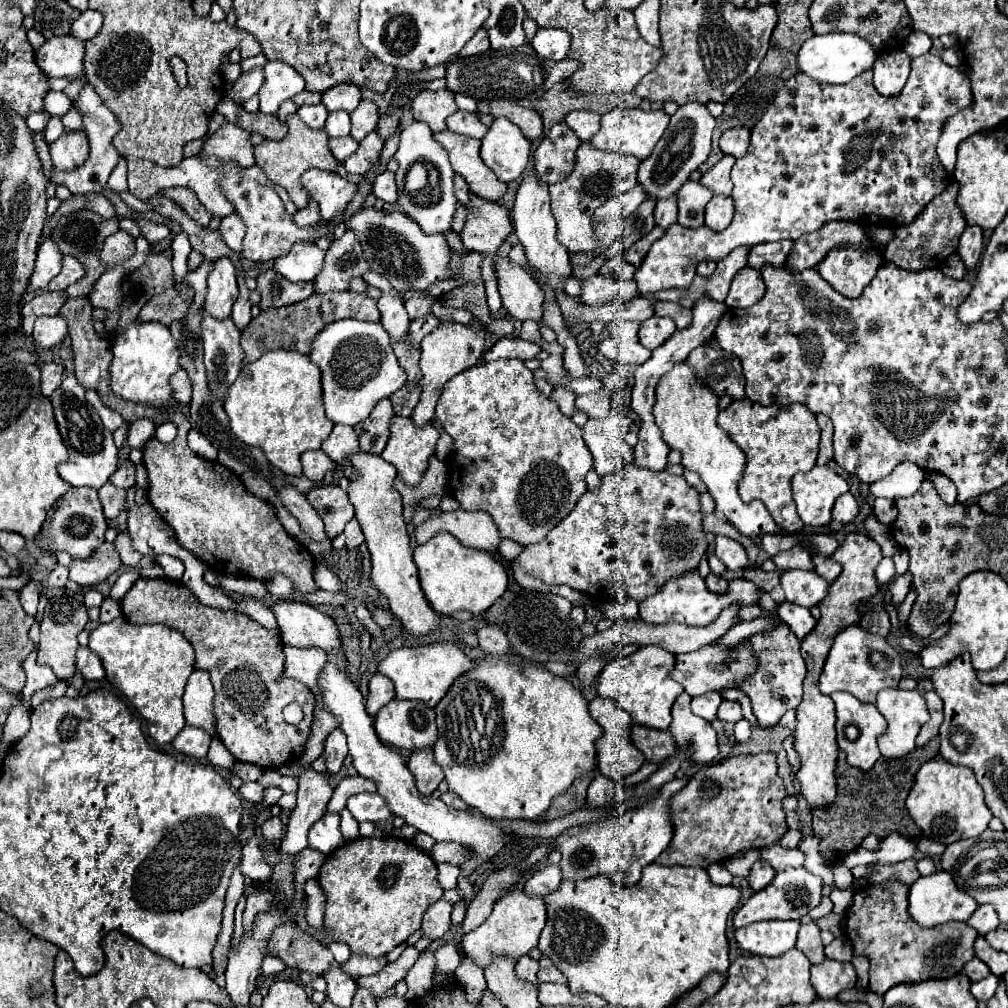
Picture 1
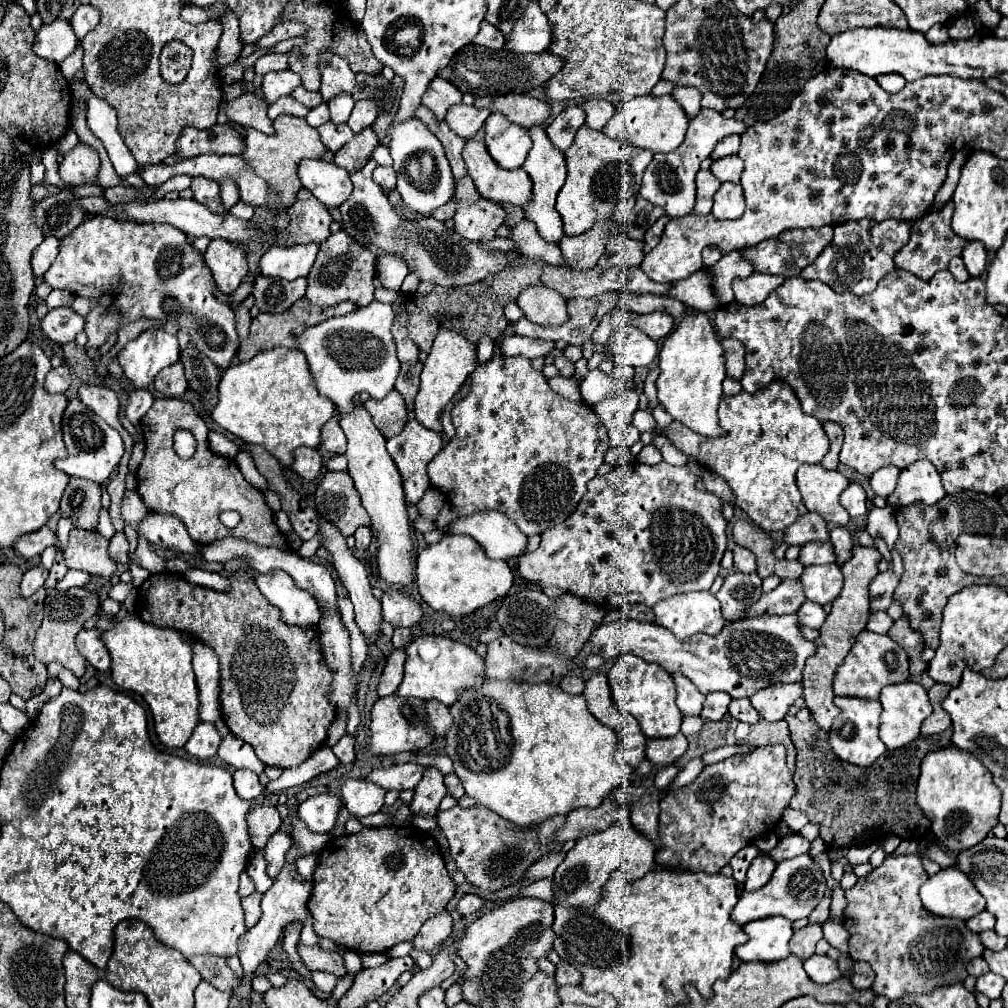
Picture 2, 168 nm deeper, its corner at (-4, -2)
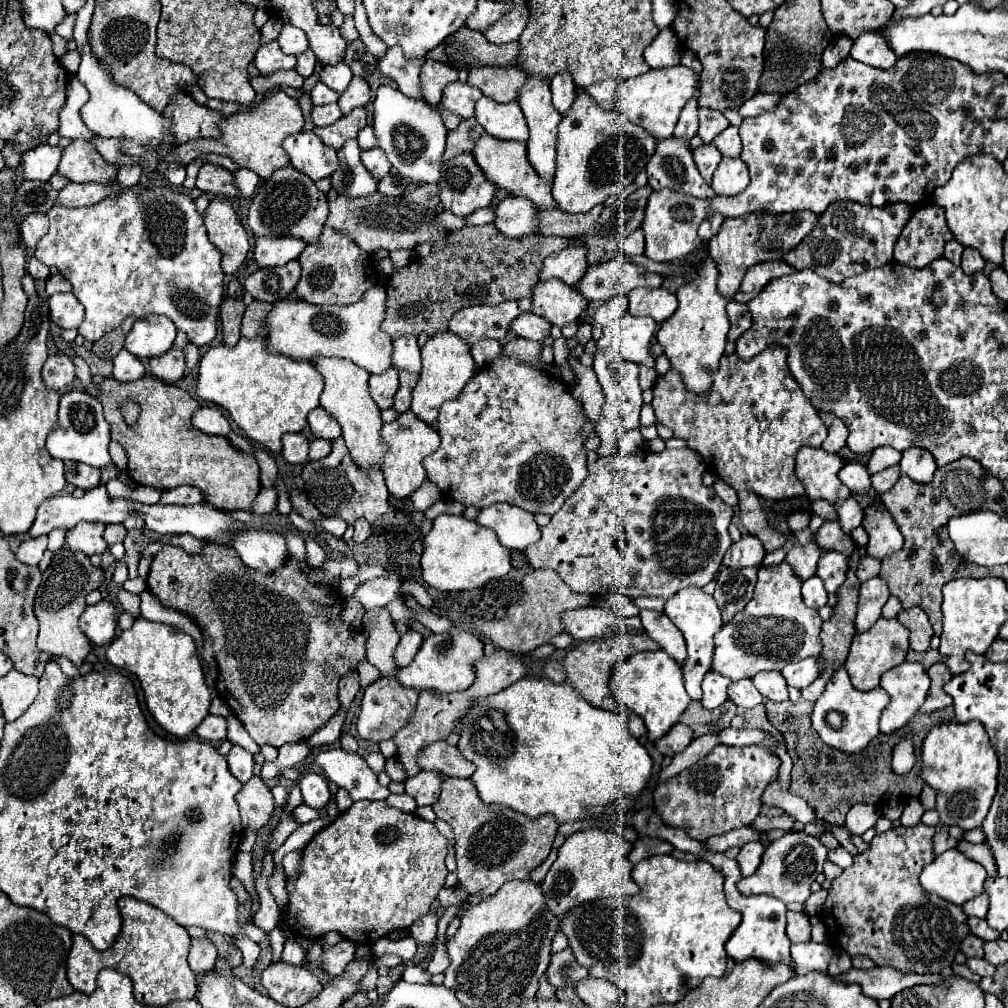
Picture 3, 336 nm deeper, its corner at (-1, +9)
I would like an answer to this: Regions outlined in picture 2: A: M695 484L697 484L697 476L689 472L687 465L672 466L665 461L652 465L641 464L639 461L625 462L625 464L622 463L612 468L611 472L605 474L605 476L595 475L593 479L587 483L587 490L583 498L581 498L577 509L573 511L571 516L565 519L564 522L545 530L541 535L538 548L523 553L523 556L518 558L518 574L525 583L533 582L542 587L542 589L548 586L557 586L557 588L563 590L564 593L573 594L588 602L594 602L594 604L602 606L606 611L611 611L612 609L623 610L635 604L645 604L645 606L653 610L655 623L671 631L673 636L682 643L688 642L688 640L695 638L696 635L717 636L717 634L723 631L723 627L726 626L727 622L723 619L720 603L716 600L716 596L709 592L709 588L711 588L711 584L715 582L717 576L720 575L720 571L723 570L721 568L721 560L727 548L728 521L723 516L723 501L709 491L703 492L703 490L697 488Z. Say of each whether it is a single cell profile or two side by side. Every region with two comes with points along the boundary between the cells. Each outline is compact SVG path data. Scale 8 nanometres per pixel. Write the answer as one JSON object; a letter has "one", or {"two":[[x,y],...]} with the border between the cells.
{"A":{"two":[[708,590],[692,590],[677,593],[659,600],[651,608]]}}

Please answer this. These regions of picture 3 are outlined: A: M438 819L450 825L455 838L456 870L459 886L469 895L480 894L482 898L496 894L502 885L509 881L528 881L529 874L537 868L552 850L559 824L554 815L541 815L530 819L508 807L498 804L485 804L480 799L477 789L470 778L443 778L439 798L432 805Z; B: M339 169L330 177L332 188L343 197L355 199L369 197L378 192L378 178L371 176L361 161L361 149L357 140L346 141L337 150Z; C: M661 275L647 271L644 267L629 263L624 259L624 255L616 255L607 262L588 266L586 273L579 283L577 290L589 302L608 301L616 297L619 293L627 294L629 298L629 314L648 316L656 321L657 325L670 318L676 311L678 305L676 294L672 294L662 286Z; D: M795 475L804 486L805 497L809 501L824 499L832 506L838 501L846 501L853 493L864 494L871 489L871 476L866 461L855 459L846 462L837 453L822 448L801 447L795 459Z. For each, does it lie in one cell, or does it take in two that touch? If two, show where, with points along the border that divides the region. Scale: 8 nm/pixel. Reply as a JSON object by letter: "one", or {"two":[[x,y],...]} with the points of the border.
{"A":"one","B":"one","C":{"two":[[662,287],[638,286],[627,294]]},"D":{"two":[[845,461],[837,473],[837,478],[851,494]]}}

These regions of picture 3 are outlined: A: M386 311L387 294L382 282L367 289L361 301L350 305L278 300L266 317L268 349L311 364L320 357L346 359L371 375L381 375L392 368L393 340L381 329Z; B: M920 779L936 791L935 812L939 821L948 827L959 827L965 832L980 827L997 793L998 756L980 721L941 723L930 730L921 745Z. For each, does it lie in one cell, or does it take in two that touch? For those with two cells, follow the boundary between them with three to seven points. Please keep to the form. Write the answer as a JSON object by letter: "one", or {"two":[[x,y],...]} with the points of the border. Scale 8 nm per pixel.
{"A":"one","B":"one"}

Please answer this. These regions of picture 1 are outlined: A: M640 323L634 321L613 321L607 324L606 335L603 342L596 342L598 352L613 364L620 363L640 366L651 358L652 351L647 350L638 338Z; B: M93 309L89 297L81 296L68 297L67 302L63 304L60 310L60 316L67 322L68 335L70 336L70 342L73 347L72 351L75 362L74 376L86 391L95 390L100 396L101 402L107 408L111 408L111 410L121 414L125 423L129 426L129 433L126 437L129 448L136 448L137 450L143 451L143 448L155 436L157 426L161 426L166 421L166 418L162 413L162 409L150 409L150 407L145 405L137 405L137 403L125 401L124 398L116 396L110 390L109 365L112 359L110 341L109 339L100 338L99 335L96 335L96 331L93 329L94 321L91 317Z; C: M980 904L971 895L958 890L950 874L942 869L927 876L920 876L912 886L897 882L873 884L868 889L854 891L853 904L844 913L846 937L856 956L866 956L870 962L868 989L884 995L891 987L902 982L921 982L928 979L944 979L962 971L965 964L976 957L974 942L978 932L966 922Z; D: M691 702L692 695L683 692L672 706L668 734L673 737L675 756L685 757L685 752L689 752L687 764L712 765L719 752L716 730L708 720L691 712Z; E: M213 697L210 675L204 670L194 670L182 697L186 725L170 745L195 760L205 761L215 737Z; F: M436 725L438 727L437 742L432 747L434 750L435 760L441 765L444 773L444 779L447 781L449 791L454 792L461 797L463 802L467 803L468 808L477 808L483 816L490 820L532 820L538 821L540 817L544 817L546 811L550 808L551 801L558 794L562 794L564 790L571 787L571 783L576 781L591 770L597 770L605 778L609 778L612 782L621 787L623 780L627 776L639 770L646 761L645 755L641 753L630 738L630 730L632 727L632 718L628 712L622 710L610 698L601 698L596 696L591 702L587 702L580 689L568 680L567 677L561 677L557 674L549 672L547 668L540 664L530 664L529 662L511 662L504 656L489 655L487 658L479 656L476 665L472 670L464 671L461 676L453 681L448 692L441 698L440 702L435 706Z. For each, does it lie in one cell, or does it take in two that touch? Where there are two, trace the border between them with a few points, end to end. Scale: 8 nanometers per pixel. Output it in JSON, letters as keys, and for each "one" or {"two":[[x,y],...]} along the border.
{"A":"one","B":{"two":[[127,424],[131,421],[145,418],[156,427]]},"C":{"two":[[909,887],[905,898],[906,912],[921,928],[933,927],[949,920],[965,923]]},"D":"one","E":{"two":[[186,725],[204,727],[214,735]]},"F":{"two":[[588,702],[590,717],[601,731],[594,741],[597,769]]}}

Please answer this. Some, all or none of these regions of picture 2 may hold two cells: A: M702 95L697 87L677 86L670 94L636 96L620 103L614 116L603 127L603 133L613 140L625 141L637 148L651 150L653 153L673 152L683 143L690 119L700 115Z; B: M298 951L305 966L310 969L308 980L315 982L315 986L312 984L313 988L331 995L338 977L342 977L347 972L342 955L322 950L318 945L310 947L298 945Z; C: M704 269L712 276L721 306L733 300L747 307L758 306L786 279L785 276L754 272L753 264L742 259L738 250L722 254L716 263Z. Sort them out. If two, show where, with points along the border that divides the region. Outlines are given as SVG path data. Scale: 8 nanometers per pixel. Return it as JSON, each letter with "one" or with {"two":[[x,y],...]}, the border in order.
{"A":{"two":[[672,93],[671,95],[684,109],[689,119]]},"B":{"two":[[310,971],[312,969],[320,969],[338,976]]},"C":{"two":[[754,272],[743,278],[737,278],[731,284],[733,299]]}}

